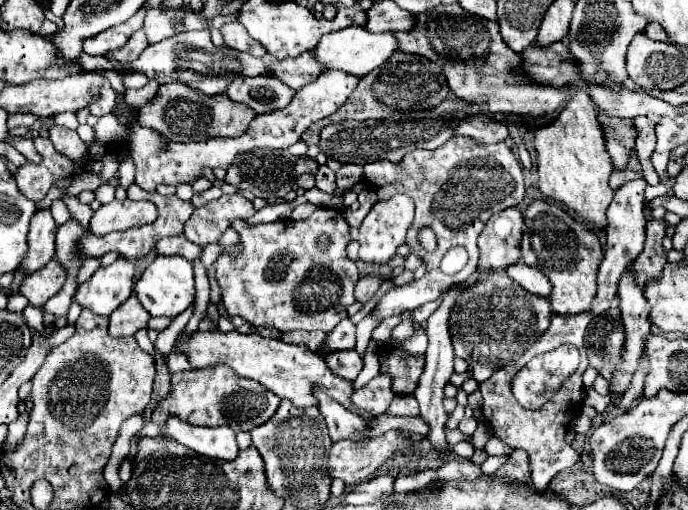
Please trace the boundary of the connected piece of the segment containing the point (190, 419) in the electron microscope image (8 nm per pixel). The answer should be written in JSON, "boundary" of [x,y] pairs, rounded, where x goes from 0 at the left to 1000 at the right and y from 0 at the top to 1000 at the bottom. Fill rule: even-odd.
{"boundary":[[[320,718],[317,725],[276,725],[259,729],[250,737],[247,773],[230,792],[221,812],[227,831],[238,831],[241,820],[259,816],[262,824],[282,835],[323,835],[334,831],[343,847],[366,843],[381,827],[392,824],[398,804],[404,800],[407,780],[398,780],[392,765],[387,765],[375,749],[363,749],[360,741],[346,741],[331,718]]]}

